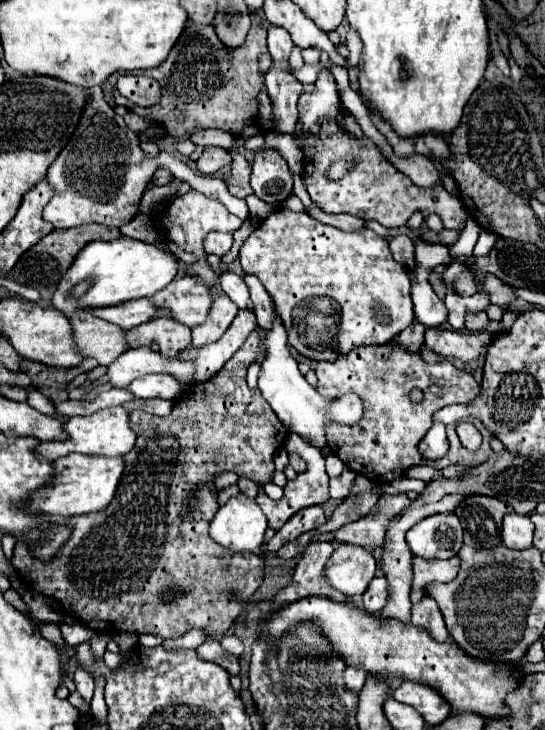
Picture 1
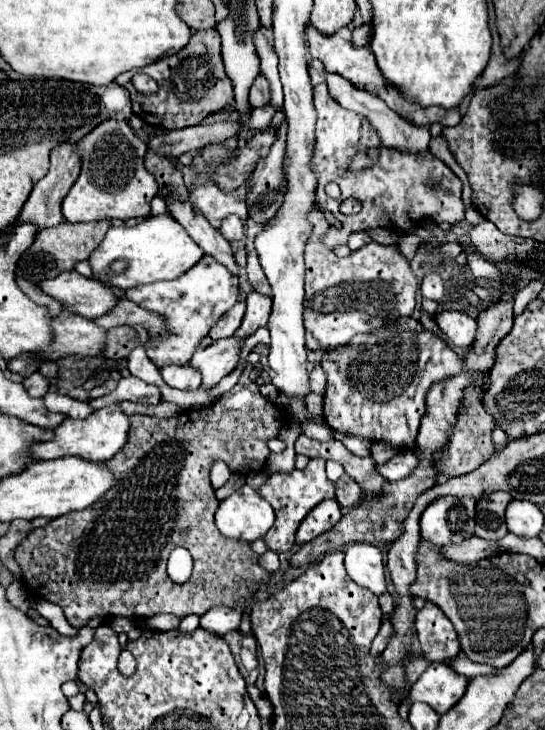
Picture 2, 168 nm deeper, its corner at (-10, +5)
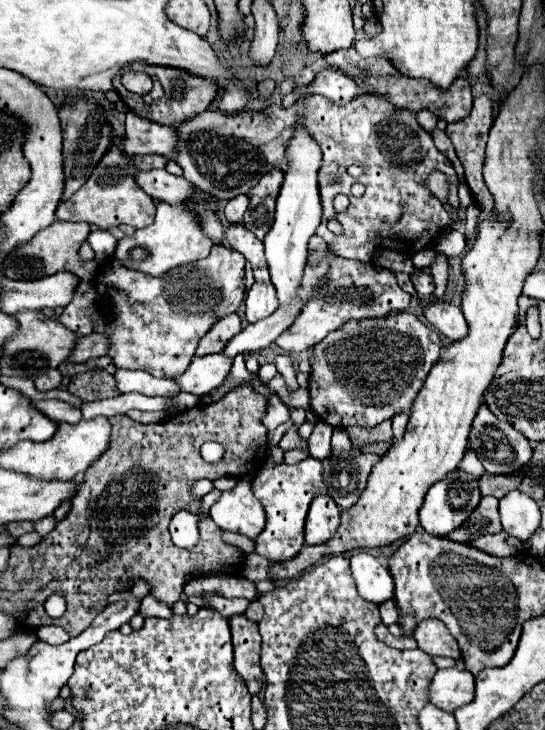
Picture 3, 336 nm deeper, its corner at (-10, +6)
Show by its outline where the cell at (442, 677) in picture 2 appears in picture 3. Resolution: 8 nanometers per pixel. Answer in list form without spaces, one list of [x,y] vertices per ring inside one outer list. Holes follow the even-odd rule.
[[[465,668],[437,670],[429,684],[429,702],[439,710],[453,712],[455,708],[469,704],[473,700],[475,682],[473,674]]]

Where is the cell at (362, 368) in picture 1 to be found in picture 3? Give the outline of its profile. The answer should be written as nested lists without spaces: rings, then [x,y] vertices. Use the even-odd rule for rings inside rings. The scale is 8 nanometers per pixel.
[[[397,312],[389,318],[379,320],[363,320],[363,322],[347,322],[339,332],[331,332],[323,344],[313,346],[311,358],[311,410],[327,424],[335,428],[347,428],[347,424],[359,426],[375,426],[383,420],[391,420],[397,414],[411,414],[411,406],[421,390],[429,370],[441,358],[441,338],[437,332],[427,328],[415,314]]]

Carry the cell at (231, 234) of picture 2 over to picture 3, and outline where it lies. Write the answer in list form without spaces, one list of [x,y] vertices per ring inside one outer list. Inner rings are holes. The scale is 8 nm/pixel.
[[[235,196],[233,200],[229,200],[227,206],[225,206],[225,218],[227,218],[227,222],[229,224],[241,224],[243,214],[247,210],[247,204],[249,204],[247,196]]]

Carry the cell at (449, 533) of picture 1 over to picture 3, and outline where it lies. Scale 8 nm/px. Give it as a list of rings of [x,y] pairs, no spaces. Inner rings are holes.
[[[455,470],[455,472],[451,472],[451,476],[445,476],[443,480],[439,480],[437,484],[431,486],[431,490],[427,492],[425,502],[419,510],[419,522],[427,534],[443,538],[449,532],[457,530],[471,516],[471,512],[477,508],[479,500],[481,500],[481,494],[477,488],[477,478],[471,474],[465,474],[461,470]]]

